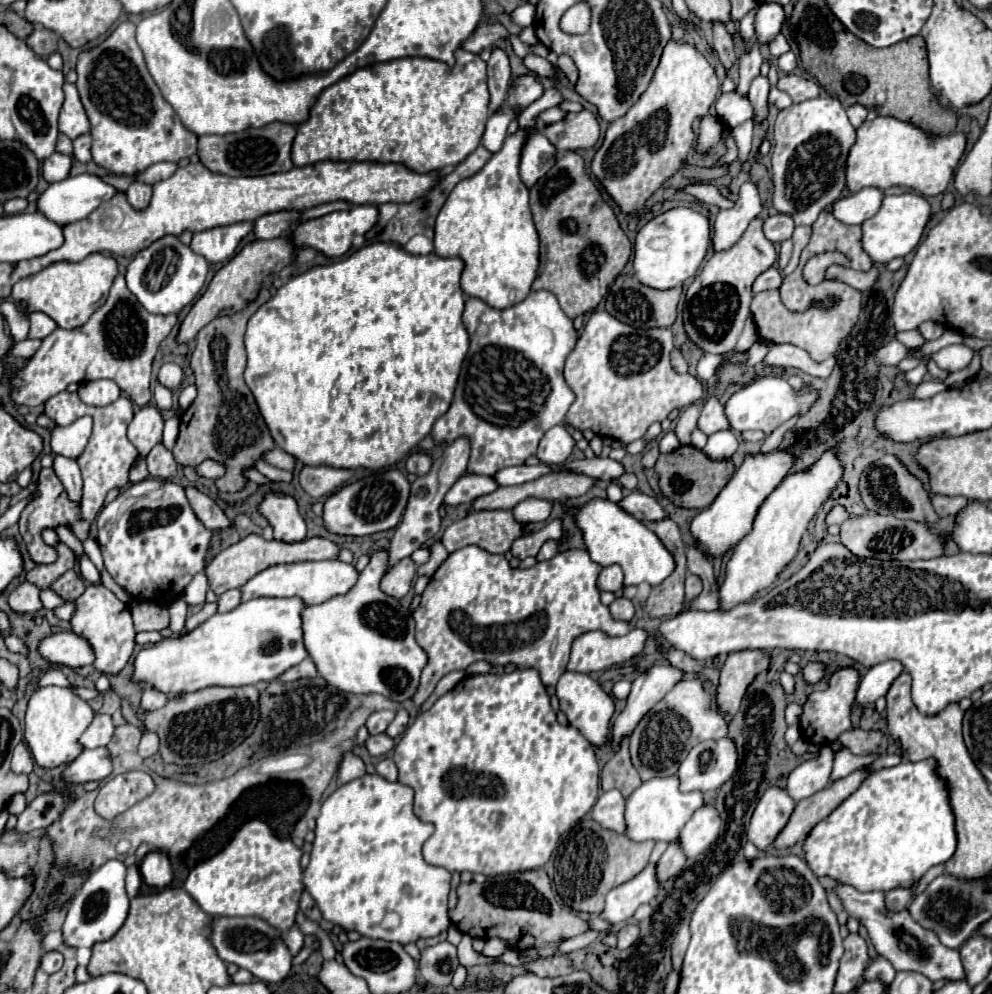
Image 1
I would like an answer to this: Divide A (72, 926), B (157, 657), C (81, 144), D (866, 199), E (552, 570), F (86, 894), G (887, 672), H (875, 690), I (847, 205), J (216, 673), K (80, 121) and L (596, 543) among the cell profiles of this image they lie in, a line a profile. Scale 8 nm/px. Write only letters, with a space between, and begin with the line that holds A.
A F
B J
C
D I
E
G H
K
L

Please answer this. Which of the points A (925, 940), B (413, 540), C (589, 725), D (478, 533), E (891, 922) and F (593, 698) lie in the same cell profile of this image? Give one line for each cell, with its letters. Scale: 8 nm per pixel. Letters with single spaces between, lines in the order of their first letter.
A E
B
C F
D

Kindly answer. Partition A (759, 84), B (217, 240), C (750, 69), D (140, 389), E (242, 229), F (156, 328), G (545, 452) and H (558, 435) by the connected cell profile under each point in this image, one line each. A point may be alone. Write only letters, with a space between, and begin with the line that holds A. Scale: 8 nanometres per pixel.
A
B E
C
D F
G H

